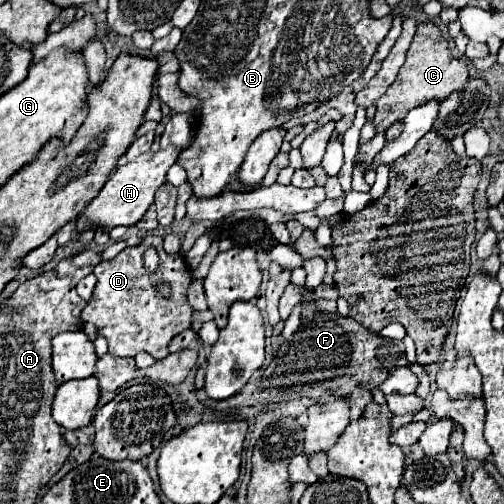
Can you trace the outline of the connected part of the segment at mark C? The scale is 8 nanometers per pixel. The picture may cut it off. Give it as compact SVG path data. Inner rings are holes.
M434 21L418 23L406 63L402 65L396 81L388 87L388 91L376 103L378 105L378 111L374 117L376 131L386 133L386 129L394 121L404 119L410 109L420 107L432 99L444 101L452 91L462 89L466 81L468 81L468 63L460 57L454 57L448 39L442 35L442 29Z

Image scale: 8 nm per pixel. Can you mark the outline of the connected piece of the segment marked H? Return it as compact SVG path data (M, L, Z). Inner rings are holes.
M166 147L156 153L148 151L138 159L134 159L132 163L118 167L110 175L106 185L100 189L98 197L80 215L78 231L84 231L88 227L104 227L106 231L110 231L116 225L126 225L126 227L136 225L142 219L144 211L154 203L154 193L158 191L160 185L166 183L166 173L176 163L180 153L182 153L182 147Z

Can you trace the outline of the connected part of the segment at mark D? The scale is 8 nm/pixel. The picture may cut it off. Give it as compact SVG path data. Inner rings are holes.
M148 235L144 243L138 247L126 247L110 261L102 261L94 267L94 275L98 277L92 299L82 311L84 323L94 323L98 333L108 339L108 347L112 355L118 357L136 357L140 351L152 355L154 359L164 359L168 355L168 343L174 335L192 325L192 307L186 301L186 291L192 281L192 273L182 255L168 255L162 249L162 237ZM154 247L158 251L158 267L150 273L144 267L144 253ZM164 281L172 287L170 297L162 297L156 291L156 283Z

